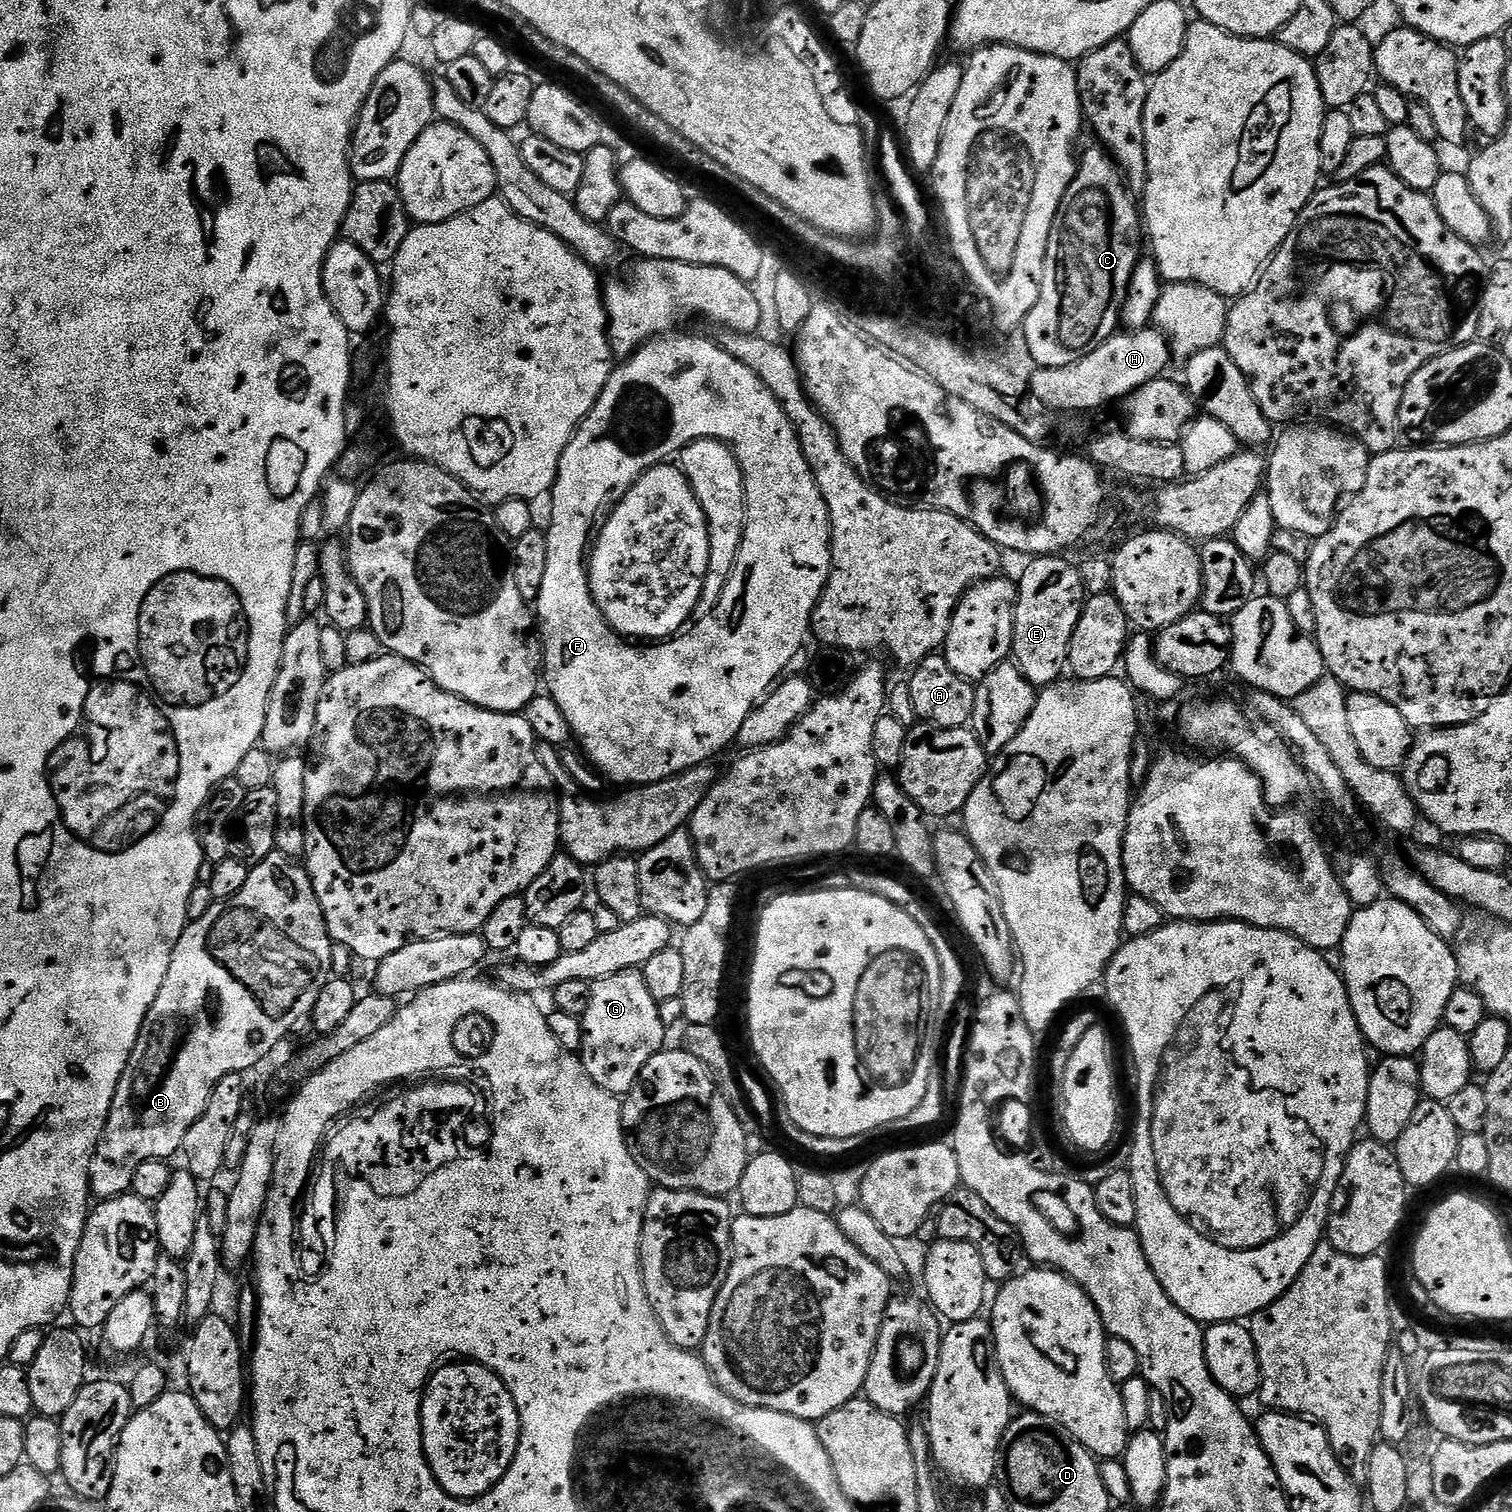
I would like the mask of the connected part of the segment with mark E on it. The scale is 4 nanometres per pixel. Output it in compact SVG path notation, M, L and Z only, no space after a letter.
M1060 554L1029 559L1016 589L1012 656L1024 677L1038 690L1057 683L1065 675L1070 638L1074 638L1074 626L1078 626L1086 599L1079 567L1064 559L1068 558Z

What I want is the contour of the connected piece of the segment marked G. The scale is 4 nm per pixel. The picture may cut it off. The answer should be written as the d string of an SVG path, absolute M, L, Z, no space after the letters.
M631 968L622 970L622 974L610 974L610 978L597 980L592 985L590 1006L582 1019L584 1037L578 1055L586 1074L610 1095L627 1096L646 1062L665 1047L666 1029L660 1017L660 1006L650 998L650 990L646 990L643 971Z

